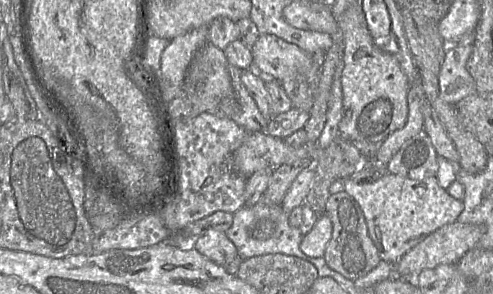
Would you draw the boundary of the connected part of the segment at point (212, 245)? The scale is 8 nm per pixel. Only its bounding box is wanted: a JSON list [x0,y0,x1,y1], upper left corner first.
[194,230,242,275]

